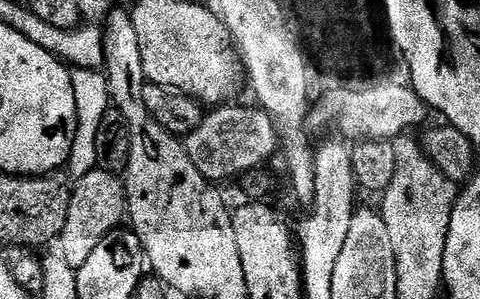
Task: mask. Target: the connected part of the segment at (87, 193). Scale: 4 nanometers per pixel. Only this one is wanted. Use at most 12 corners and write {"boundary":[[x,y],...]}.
{"boundary":[[99,169],[75,180],[58,254],[86,265],[125,222],[125,184]]}

